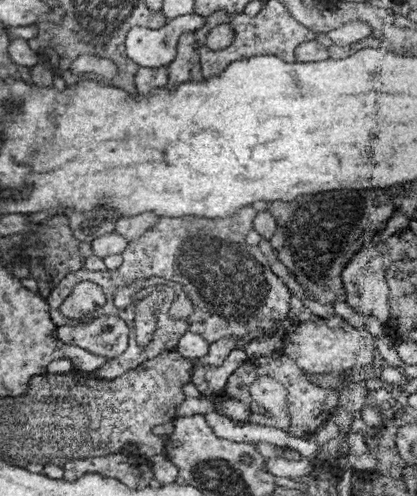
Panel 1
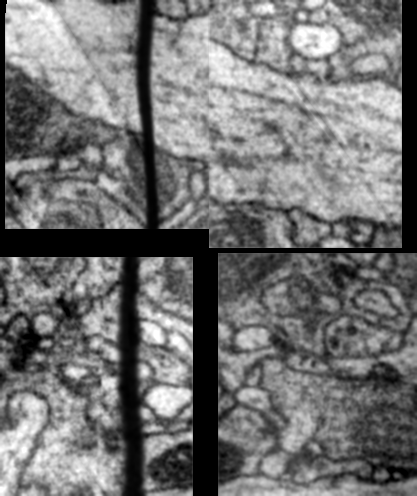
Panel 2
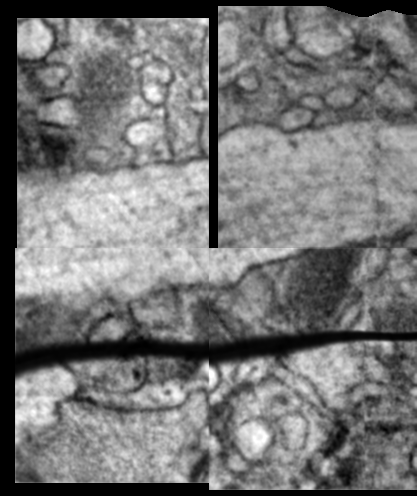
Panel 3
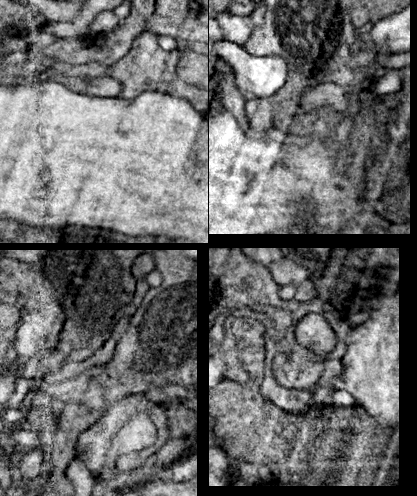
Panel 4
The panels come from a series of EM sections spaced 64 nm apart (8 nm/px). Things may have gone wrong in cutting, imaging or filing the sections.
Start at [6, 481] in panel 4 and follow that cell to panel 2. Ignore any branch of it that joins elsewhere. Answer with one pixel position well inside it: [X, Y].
[12, 448]

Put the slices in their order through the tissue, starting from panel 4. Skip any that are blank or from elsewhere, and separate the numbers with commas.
4, 1, 2, 3

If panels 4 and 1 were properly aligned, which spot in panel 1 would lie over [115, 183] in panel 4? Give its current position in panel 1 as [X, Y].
[303, 148]

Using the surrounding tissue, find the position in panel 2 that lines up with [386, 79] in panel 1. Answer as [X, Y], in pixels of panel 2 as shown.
[129, 23]

